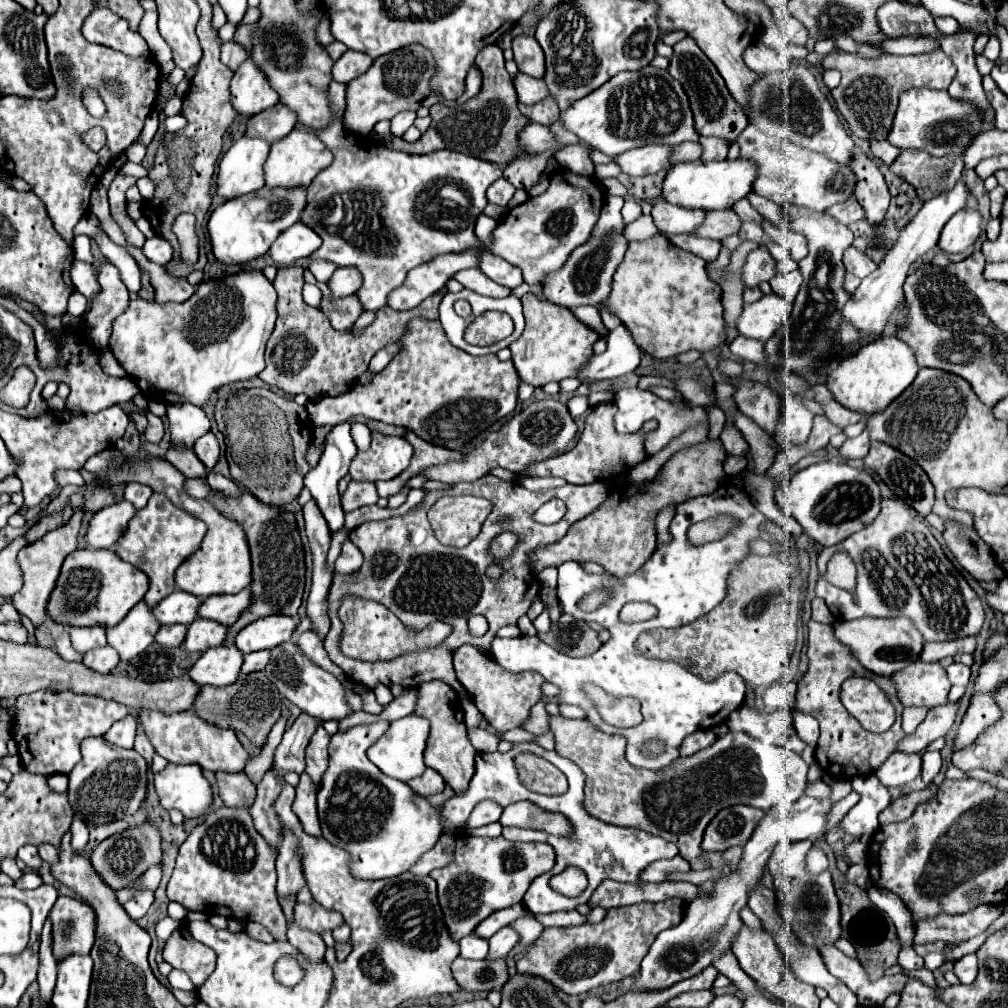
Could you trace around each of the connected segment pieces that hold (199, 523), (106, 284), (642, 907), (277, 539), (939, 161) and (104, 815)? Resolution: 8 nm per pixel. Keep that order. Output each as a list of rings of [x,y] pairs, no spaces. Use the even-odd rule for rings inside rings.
[[[153,492],[149,498],[149,504],[137,512],[137,516],[129,522],[129,528],[125,530],[125,536],[117,542],[117,554],[133,564],[135,568],[143,570],[149,576],[149,592],[145,594],[145,602],[153,608],[153,604],[159,604],[165,596],[175,592],[175,570],[193,556],[193,552],[201,546],[201,540],[207,532],[207,526],[203,520],[197,520],[195,516],[187,514],[183,508],[175,506],[165,494]]]
[[[103,262],[97,270],[99,282],[103,284],[103,294],[97,296],[97,304],[87,312],[87,336],[99,350],[109,348],[111,326],[117,316],[121,316],[129,306],[129,292],[121,280],[117,266]]]
[[[671,898],[665,902],[657,902],[657,904],[643,902],[643,904],[623,906],[623,908],[611,908],[611,910],[607,910],[607,916],[599,924],[581,924],[581,926],[569,926],[569,928],[545,928],[541,938],[537,940],[537,944],[527,952],[527,956],[523,956],[517,962],[517,972],[539,976],[571,996],[591,994],[599,986],[619,982],[619,980],[639,972],[639,964],[645,958],[645,954],[649,952],[657,934],[665,928],[677,926],[683,918],[683,910],[685,910],[685,900]]]
[[[211,490],[209,498],[217,510],[221,510],[227,518],[237,520],[247,534],[249,548],[251,548],[251,560],[253,560],[253,612],[245,616],[245,620],[237,620],[233,624],[233,632],[229,632],[229,638],[235,638],[235,634],[245,628],[245,624],[269,616],[269,614],[287,614],[295,616],[301,606],[303,586],[305,586],[305,560],[303,560],[303,546],[301,538],[295,526],[295,518],[285,508],[265,508],[265,504],[257,504],[253,496],[241,494],[237,500],[225,500],[223,496],[215,494]]]
[[[901,150],[897,160],[891,164],[891,170],[897,176],[917,188],[923,202],[949,190],[961,178],[963,169],[964,162],[960,157],[951,159],[946,155],[935,158],[923,150]]]
[[[85,738],[81,742],[83,760],[69,774],[69,802],[85,822],[105,824],[139,810],[147,794],[147,762],[135,750],[109,744],[103,738]]]

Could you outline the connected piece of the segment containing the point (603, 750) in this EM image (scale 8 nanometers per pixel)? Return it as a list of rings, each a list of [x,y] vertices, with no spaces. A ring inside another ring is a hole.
[[[551,716],[551,730],[559,756],[573,760],[585,774],[583,808],[587,814],[601,822],[639,828],[677,844],[691,870],[705,870],[711,864],[701,850],[701,838],[721,808],[749,804],[769,810],[777,799],[778,805],[795,803],[805,794],[807,764],[803,758],[777,744],[751,740],[743,732],[729,732],[717,738],[713,746],[693,756],[677,758],[663,770],[645,770],[627,762],[623,736],[609,736],[589,720]]]

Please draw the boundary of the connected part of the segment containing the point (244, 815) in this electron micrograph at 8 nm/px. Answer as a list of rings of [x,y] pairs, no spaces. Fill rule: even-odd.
[[[221,808],[207,814],[205,822],[199,824],[189,838],[181,844],[177,864],[173,876],[167,884],[167,896],[173,902],[183,904],[189,910],[203,910],[203,912],[219,912],[229,908],[231,916],[239,920],[255,920],[263,924],[275,940],[285,940],[285,916],[277,902],[275,894],[275,856],[273,850],[265,844],[263,836],[253,828],[253,820],[247,810],[243,808]]]

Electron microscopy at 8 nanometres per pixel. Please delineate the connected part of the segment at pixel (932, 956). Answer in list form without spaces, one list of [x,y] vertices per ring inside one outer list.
[[[947,944],[941,952],[929,952],[925,956],[925,968],[931,970],[931,972],[937,970],[937,968],[941,968],[945,964],[945,954],[949,952],[949,948],[955,948],[955,946],[959,946],[959,944]]]

